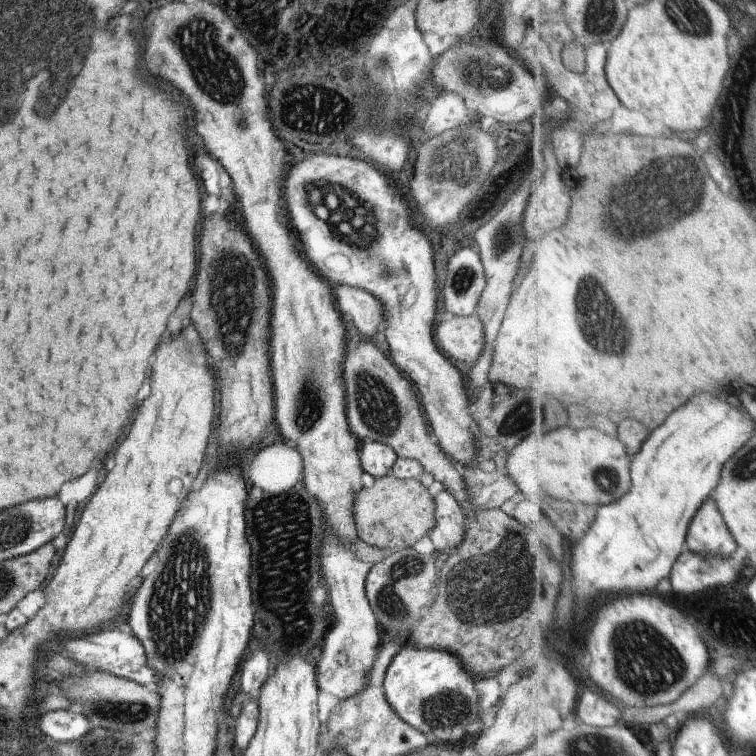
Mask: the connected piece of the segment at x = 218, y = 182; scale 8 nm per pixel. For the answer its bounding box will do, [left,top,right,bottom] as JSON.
[194,153,236,204]

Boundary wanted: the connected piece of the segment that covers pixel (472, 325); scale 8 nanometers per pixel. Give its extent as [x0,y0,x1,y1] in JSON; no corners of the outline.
[433,314,486,364]

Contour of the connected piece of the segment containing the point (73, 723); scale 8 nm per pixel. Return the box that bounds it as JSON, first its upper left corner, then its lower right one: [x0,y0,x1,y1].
[35,709,90,743]

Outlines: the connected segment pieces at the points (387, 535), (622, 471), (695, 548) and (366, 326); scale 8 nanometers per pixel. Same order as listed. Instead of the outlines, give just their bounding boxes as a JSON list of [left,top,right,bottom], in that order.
[[352,473,435,550],[504,424,631,508],[688,498,741,557],[330,284,383,336]]

